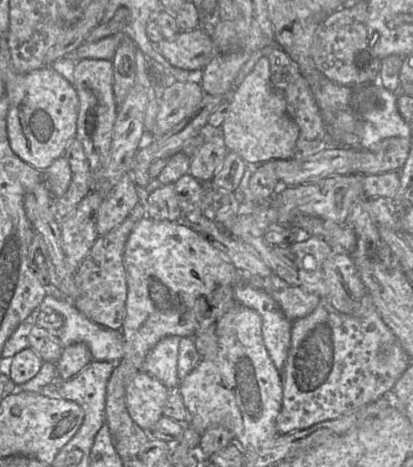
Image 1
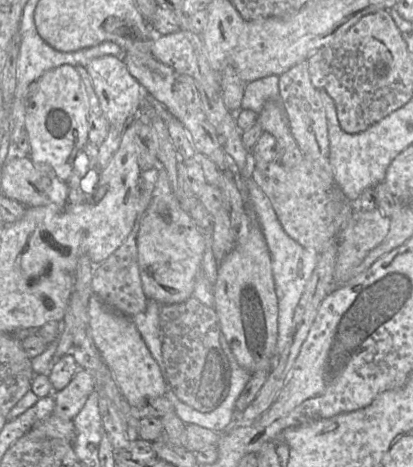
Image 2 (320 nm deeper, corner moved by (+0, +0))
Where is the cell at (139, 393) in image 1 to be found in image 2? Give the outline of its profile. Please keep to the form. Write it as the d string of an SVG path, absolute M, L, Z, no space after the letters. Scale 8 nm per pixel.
M92 294L88 306L93 341L125 400L130 406L165 395L165 383L157 361L151 355L132 319L106 307Z

